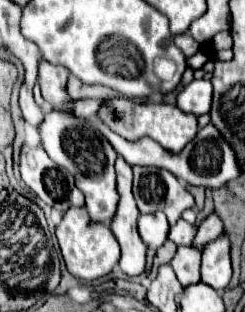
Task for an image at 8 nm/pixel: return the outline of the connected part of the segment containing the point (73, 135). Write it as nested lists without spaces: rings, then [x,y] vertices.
[[[51,111],[43,117],[43,121],[39,123],[39,135],[41,135],[43,149],[47,151],[47,155],[53,157],[53,161],[65,167],[69,173],[77,173],[75,185],[85,195],[85,207],[89,215],[93,217],[93,221],[101,221],[109,225],[117,209],[115,167],[113,167],[117,153],[113,145],[107,141],[107,137],[97,127],[87,123],[87,119],[79,119],[69,113],[59,113],[59,111]]]

